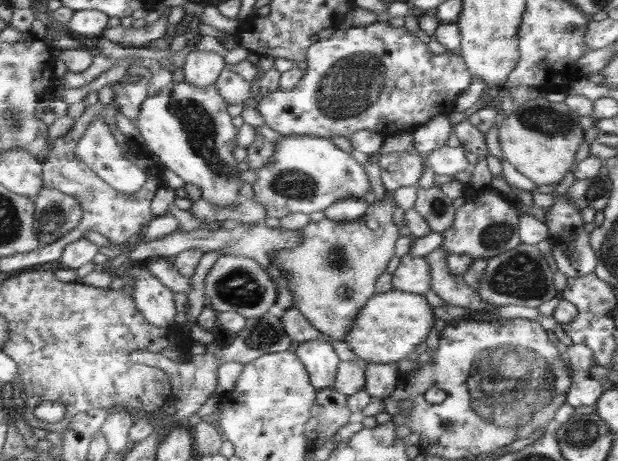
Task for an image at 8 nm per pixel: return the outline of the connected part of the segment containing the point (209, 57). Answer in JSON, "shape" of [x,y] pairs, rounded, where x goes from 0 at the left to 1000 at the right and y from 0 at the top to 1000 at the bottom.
{"shape":[[[314,106],[303,117],[296,148],[299,174],[311,184],[345,187],[367,145],[364,124],[341,111]]]}

